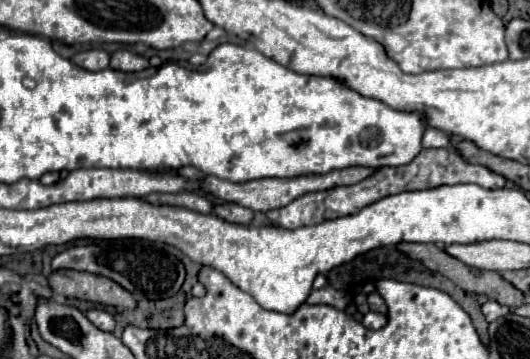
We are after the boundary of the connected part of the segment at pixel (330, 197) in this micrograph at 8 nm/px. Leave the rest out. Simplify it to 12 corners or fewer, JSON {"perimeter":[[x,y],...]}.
{"perimeter":[[453,146],[377,168],[353,186],[303,194],[271,210],[299,228],[357,214],[385,196],[445,184],[503,188]]}

